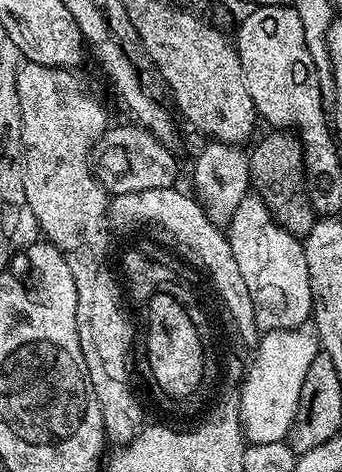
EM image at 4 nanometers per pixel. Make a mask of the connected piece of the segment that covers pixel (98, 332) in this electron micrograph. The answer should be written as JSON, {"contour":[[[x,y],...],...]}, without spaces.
{"contour":[[[27,61],[21,62],[16,71],[16,88],[20,102],[20,145],[24,165],[22,185],[26,193],[26,205],[30,205],[30,213],[34,213],[40,226],[40,235],[64,254],[64,260],[74,279],[78,337],[88,370],[88,386],[92,388],[94,397],[100,403],[104,434],[111,442],[113,439],[113,444],[126,445],[131,441],[129,432],[135,430],[136,420],[139,419],[136,403],[133,403],[128,393],[132,388],[132,385],[127,383],[129,372],[124,369],[124,354],[131,349],[134,337],[128,329],[129,317],[121,314],[121,309],[117,306],[119,295],[116,284],[102,262],[104,231],[101,231],[101,216],[107,208],[109,192],[105,191],[103,183],[96,178],[93,164],[90,162],[90,152],[108,130],[110,120],[107,109],[84,88],[83,81],[76,74],[75,70],[66,67],[47,67]]]}

